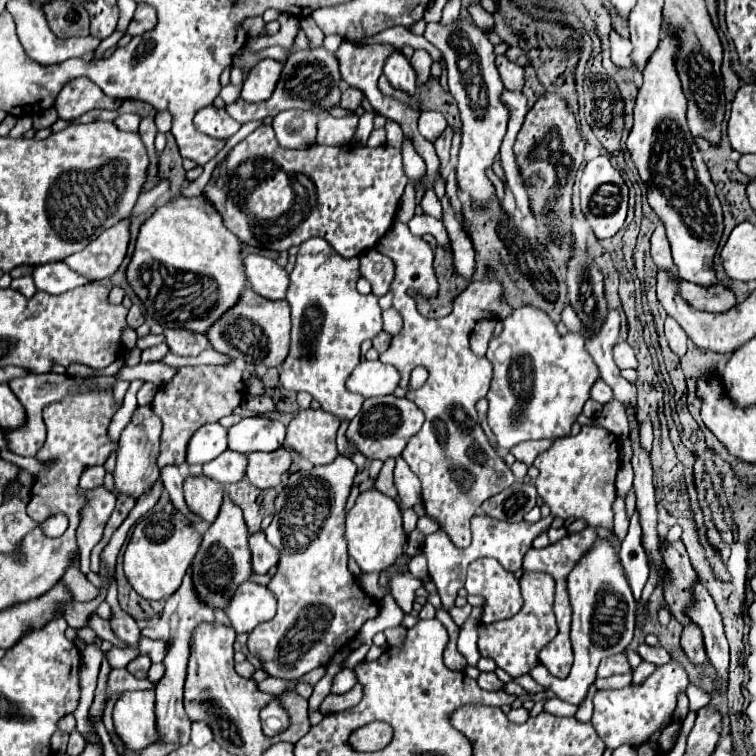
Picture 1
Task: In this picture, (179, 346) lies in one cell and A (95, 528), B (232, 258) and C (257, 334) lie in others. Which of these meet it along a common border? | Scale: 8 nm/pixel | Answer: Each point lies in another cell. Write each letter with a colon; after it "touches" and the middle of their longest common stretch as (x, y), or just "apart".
A: apart
B: touches (186, 328)
C: touches (207, 339)

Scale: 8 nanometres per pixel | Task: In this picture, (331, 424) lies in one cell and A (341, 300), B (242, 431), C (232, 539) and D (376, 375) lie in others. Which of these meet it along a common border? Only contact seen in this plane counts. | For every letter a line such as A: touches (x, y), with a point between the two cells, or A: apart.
A: touches (330, 414)
B: touches (285, 436)
C: apart
D: apart

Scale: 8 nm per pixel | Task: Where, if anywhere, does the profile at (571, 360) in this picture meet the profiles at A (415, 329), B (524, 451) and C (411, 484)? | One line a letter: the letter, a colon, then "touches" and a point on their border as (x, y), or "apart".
A: touches (491, 374)
B: touches (529, 440)
C: apart

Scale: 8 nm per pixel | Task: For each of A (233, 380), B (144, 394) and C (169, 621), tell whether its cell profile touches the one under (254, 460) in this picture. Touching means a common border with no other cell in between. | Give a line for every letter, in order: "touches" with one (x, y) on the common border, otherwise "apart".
A: apart
B: apart
C: apart

